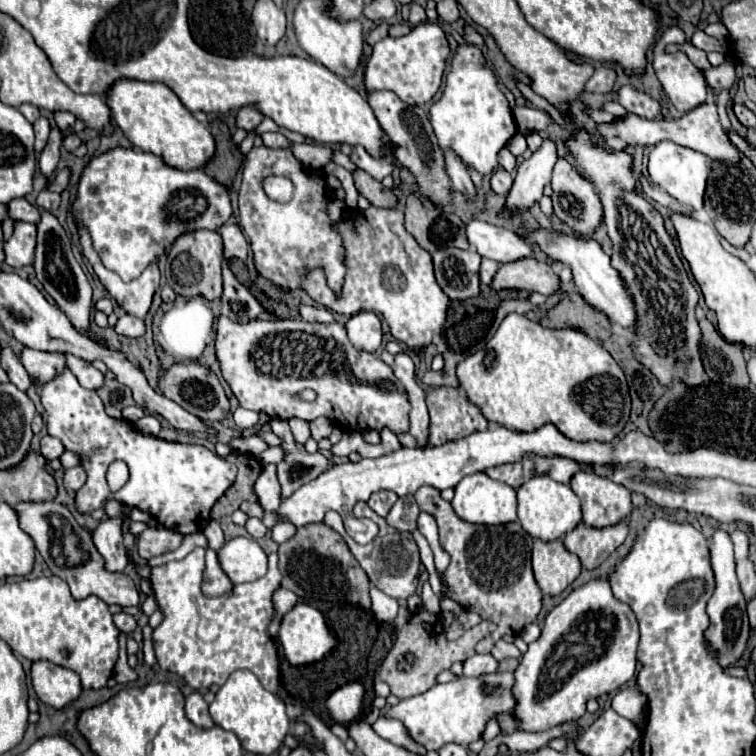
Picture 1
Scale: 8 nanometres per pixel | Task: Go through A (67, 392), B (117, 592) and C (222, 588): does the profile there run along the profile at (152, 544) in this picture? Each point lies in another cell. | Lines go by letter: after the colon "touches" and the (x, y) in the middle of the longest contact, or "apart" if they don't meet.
A: touches (175, 531)
B: apart
C: apart

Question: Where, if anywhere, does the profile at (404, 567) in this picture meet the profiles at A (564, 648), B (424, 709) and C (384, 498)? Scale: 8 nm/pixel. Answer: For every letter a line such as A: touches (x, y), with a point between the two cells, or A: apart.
A: apart
B: apart
C: touches (374, 510)

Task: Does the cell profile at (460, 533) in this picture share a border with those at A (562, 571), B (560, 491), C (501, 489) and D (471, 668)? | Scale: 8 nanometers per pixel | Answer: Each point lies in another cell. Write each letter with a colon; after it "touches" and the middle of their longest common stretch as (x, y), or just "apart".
A: touches (533, 571)
B: touches (524, 529)
C: touches (477, 523)
D: touches (483, 653)

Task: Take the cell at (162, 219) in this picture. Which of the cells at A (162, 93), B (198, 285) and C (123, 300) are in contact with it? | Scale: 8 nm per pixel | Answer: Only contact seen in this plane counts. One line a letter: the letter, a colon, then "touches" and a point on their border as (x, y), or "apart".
A: touches (164, 161)
B: touches (187, 233)
C: touches (104, 264)

